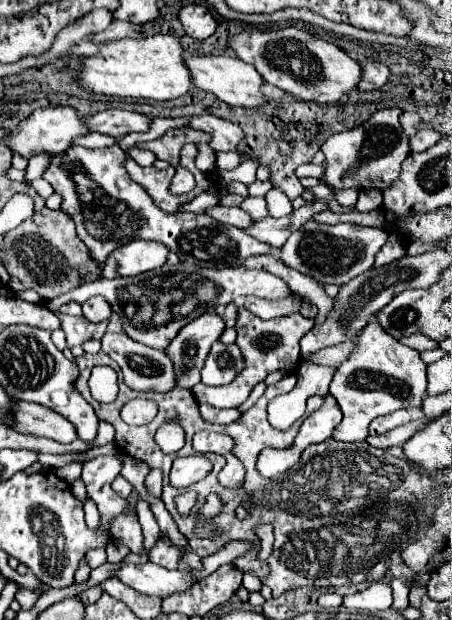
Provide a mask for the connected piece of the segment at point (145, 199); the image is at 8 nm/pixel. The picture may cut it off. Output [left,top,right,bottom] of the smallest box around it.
[43,145,271,269]

